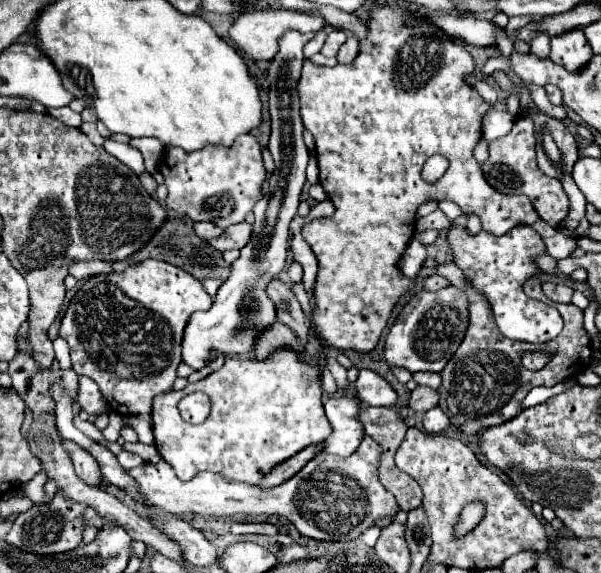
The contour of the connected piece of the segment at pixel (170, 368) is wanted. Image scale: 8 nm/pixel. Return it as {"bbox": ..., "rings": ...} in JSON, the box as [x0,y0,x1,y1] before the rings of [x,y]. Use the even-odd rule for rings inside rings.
{"bbox":[59,259,213,415],"rings":[[[145,259],[141,263],[135,263],[135,265],[129,265],[123,273],[109,273],[109,275],[93,275],[89,277],[83,287],[75,293],[75,297],[71,299],[67,311],[65,311],[65,317],[61,319],[61,327],[59,327],[59,337],[63,337],[67,343],[69,343],[69,349],[71,349],[71,361],[73,361],[73,371],[79,373],[79,375],[89,375],[91,379],[97,381],[99,385],[99,391],[101,395],[105,397],[105,401],[109,403],[109,407],[115,411],[115,413],[121,413],[121,415],[147,415],[151,413],[151,405],[153,405],[153,399],[155,395],[161,395],[161,393],[167,393],[173,389],[173,381],[177,379],[177,365],[181,363],[181,337],[183,337],[183,329],[185,329],[185,321],[189,319],[191,313],[195,311],[205,311],[209,309],[213,303],[213,299],[205,293],[203,285],[189,273],[185,273],[183,269],[175,269],[173,265],[165,263],[165,261],[157,261],[157,259]]]}

